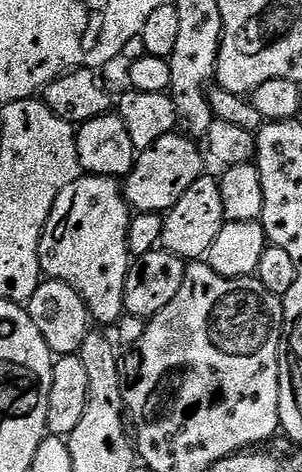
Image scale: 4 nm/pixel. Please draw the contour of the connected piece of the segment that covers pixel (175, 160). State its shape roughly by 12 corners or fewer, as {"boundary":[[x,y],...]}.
{"boundary":[[175,131],[137,154],[131,210],[165,214],[204,175],[199,142]]}

